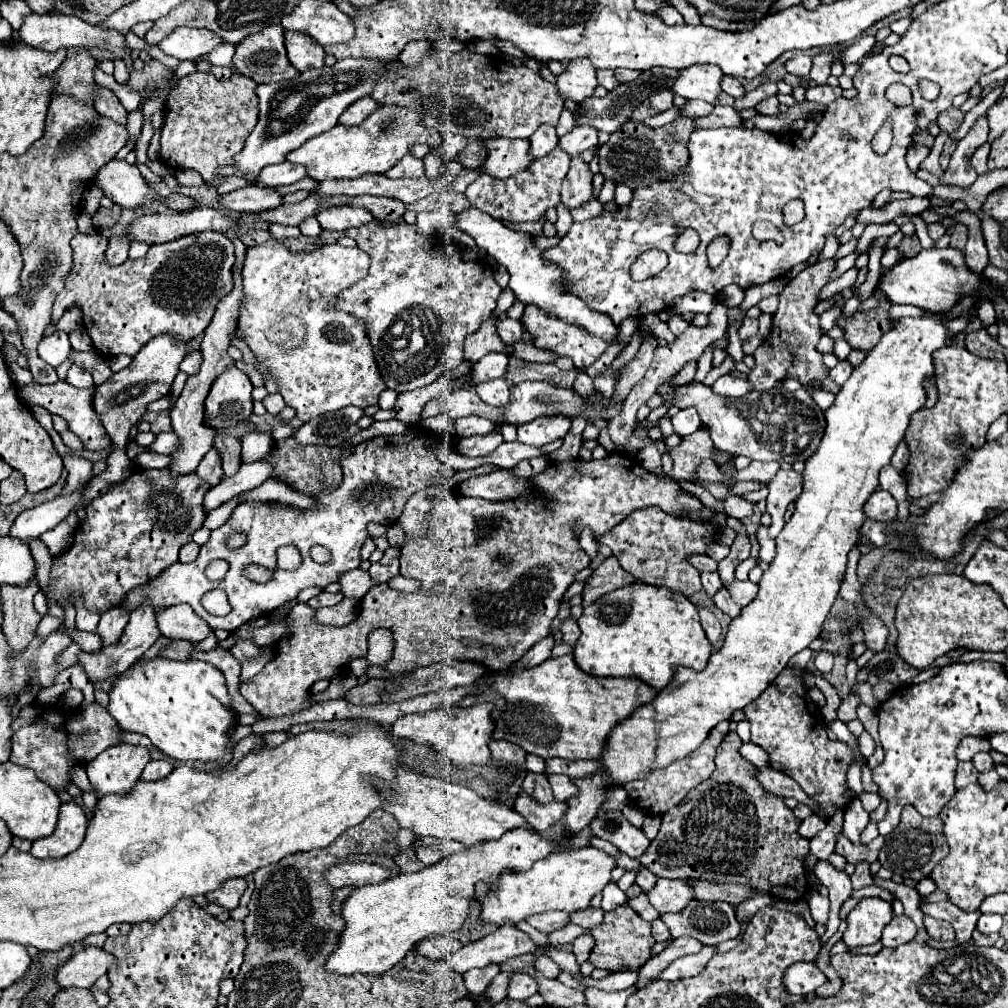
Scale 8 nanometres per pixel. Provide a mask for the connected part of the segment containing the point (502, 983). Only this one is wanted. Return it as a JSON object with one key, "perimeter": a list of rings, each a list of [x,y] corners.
{"perimeter":[[[498,973],[498,975],[492,979],[492,983],[486,987],[486,991],[482,993],[482,997],[484,997],[486,1001],[490,1001],[492,1005],[496,1005],[496,1003],[500,1003],[502,999],[506,999],[506,983],[508,983],[510,975],[512,975],[512,973]]]}

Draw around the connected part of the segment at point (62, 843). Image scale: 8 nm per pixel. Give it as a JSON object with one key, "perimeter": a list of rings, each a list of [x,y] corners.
{"perimeter":[[[74,801],[64,803],[60,807],[56,831],[48,837],[36,839],[30,853],[38,859],[46,859],[46,857],[64,857],[76,851],[84,841],[86,825],[88,825],[86,813],[78,803]]]}

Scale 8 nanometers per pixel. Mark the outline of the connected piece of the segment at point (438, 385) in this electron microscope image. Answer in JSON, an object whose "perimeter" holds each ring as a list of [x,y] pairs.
{"perimeter":[[[442,375],[434,381],[432,385],[426,385],[424,389],[410,391],[410,393],[400,393],[398,399],[396,399],[396,407],[394,407],[394,413],[396,413],[394,419],[402,421],[402,423],[406,423],[406,425],[420,421],[420,413],[422,413],[424,405],[426,405],[432,397],[440,395],[440,393],[447,388],[448,383],[449,380]]]}

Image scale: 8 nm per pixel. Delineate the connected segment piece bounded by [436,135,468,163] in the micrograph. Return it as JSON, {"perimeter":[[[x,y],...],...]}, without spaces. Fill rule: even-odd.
{"perimeter":[[[452,135],[452,137],[448,137],[446,141],[442,141],[442,145],[436,147],[436,151],[438,151],[438,155],[448,163],[448,161],[452,161],[454,155],[458,155],[466,145],[468,145],[468,139],[466,139],[466,137]]]}

